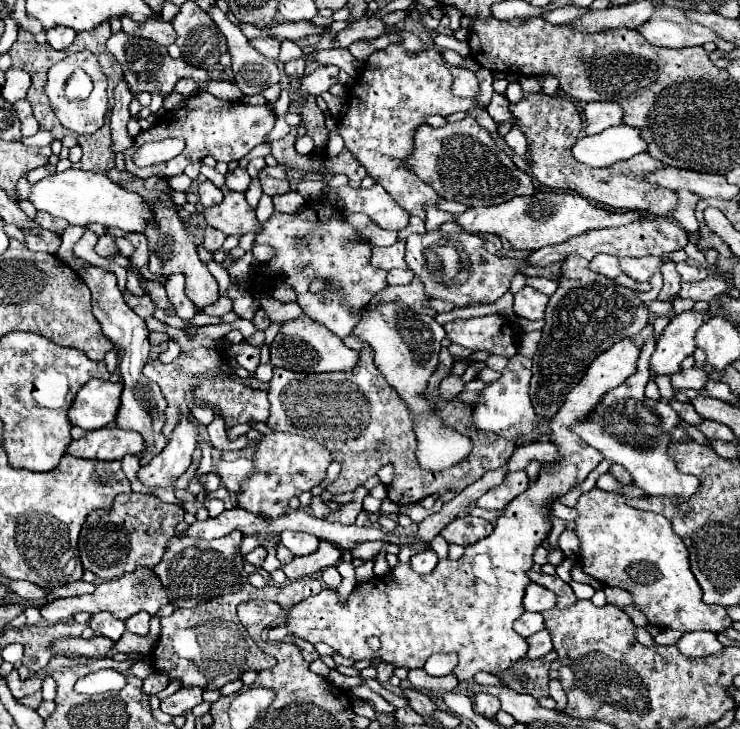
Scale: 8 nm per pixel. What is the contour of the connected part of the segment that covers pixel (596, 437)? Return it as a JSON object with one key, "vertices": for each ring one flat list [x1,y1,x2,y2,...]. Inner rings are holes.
{"vertices":[[646,339,642,349,644,351,638,357,638,369,636,369,636,373,632,377,628,377,620,387,616,387,610,393,606,393,604,399,602,399,602,403,592,413,592,417,586,419,586,421,582,421,582,423,576,423,572,429,588,445,592,445,594,449,598,449,604,455,604,459,610,459,610,461,626,467,632,473,632,477,634,477,634,485,640,487,644,493,648,493,648,495,660,495,660,497,666,497,666,495,676,497,680,501,680,509,684,513,688,513,690,507,686,505,686,499,696,493,700,481,696,477,692,477,692,475,682,475,676,469,674,461,668,457,670,431,676,427,676,423,680,421,680,417,676,415,676,411,670,405,666,405,662,401,648,399,644,395,644,387,646,387,646,383,650,379,648,359,650,359,650,355,656,349,656,339],[626,405,634,405,634,407,636,405,646,405,646,413,628,413,628,425,614,425,614,423,610,423,608,417,614,419,618,413,626,413,626,411,622,411,622,407,626,407]]}

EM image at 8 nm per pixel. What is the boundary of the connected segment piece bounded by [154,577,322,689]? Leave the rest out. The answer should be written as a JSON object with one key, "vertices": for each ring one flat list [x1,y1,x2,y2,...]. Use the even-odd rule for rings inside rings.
{"vertices":[[304,577,292,581,284,587,266,585,262,589,246,583,238,593,222,595,212,601,200,603,194,609,176,609,170,617,164,617,162,633,158,645,154,649,154,667,160,673,168,673,170,679,182,679,184,687,202,687,202,689,220,689,222,685,240,679,246,671,262,671,274,667,274,657,262,653,256,643,248,635,238,621,236,607,242,601,262,599,262,601,278,601,282,609,292,609,300,599,308,595,316,595,322,589,322,581,318,577]]}

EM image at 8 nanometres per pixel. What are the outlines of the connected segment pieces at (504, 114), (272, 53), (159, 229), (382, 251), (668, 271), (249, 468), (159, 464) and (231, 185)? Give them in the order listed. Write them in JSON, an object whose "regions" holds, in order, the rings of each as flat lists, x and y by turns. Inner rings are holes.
{"regions":[[[494,92,492,95,492,100,486,107,486,110,496,123,504,121,514,123,516,122,516,119,514,119,512,113,510,113,509,106,510,102,506,96]],[[266,37,266,39,252,39,250,45,256,47,264,57,278,57,280,53,280,39,276,37]],[[110,169,108,177,118,183,120,187,128,189,128,191,136,191,138,195,144,197,144,201,150,205,150,209,156,213,156,221,152,225,148,225,146,229,146,239,148,239,148,247,150,247,150,273,158,273,158,275,174,275,174,273,182,273,186,277,186,295,190,297,190,301,194,303,194,307,198,311,202,311,204,307,212,305,220,295,218,295,218,283,216,279,210,275,210,271,206,269,206,265,200,261,198,253,196,253,196,245,194,239,186,233,182,217,174,211,174,203,170,201,170,187,166,183,166,179,162,177,148,177,148,179,140,179,128,171,116,171]],[[398,241,392,247,374,247,372,249,372,265,386,269,386,271,390,271,394,267,408,269,408,265,404,261,404,251,406,251,404,241]],[[668,261,668,263,662,265,662,275,664,275,664,287,662,287,658,299,660,301,668,301,668,299,676,297,678,291,680,291,680,275,676,273,672,261]],[[236,459,236,461,220,461,216,465,216,473,220,475,224,487,230,493,236,493,240,489,240,483,254,471,254,465,250,459]],[[180,417,182,421,172,431,166,449,156,455,150,465,138,471,138,479,150,487,172,487,176,479,192,463,192,453,198,445,198,427,190,417]],[[238,167,238,169,234,169,234,171,230,171,228,175,226,175,226,185,228,185,228,189,232,189,232,191,246,191,246,187,250,185,250,175,248,175,248,171,246,169,242,169,242,167]]]}

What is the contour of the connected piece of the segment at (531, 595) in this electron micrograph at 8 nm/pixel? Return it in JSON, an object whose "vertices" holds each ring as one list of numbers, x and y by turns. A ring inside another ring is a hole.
{"vertices":[[530,583,526,587,526,595,524,595,524,609,526,611,548,611,556,605,556,595,536,583]]}

